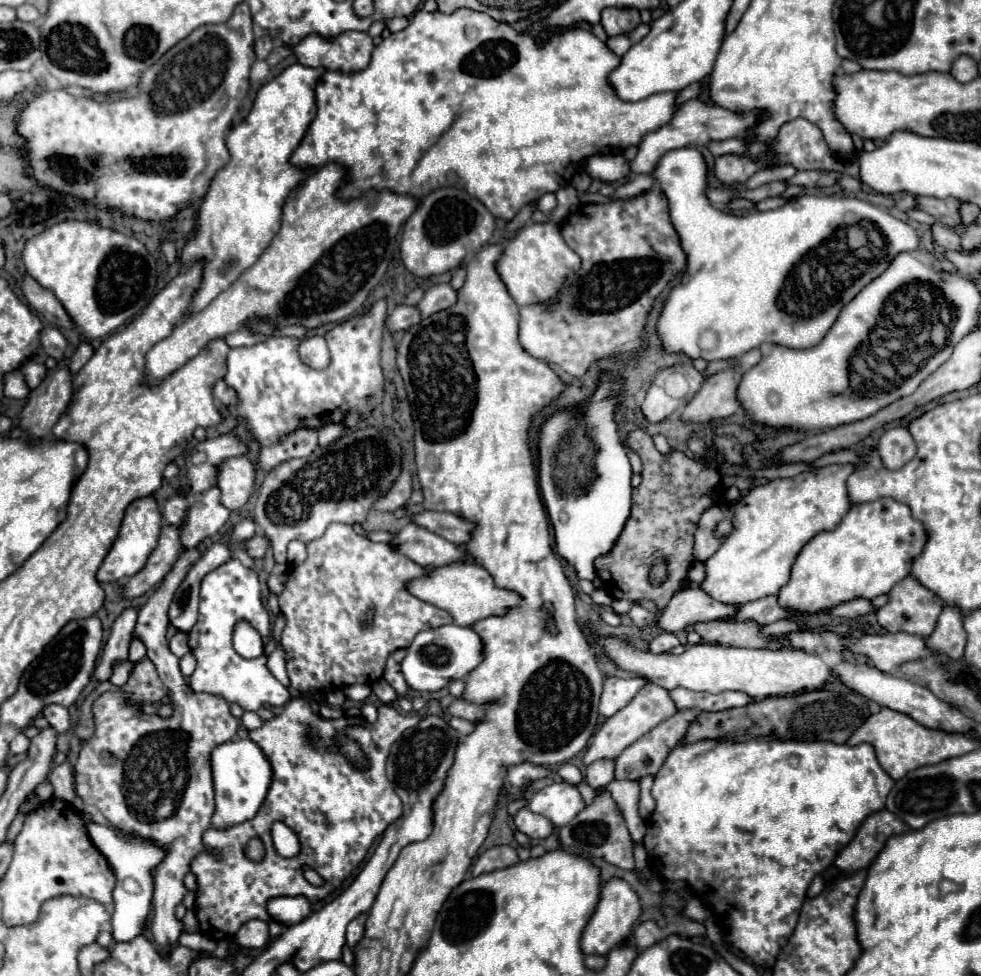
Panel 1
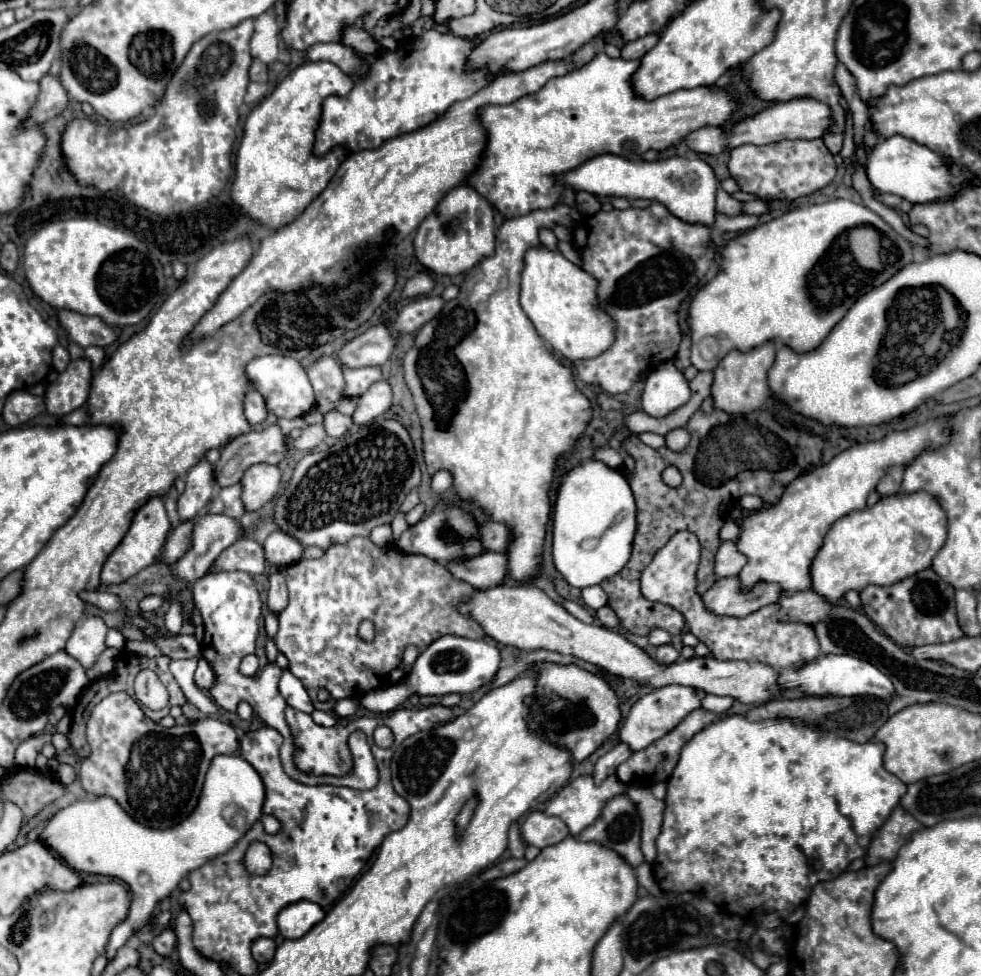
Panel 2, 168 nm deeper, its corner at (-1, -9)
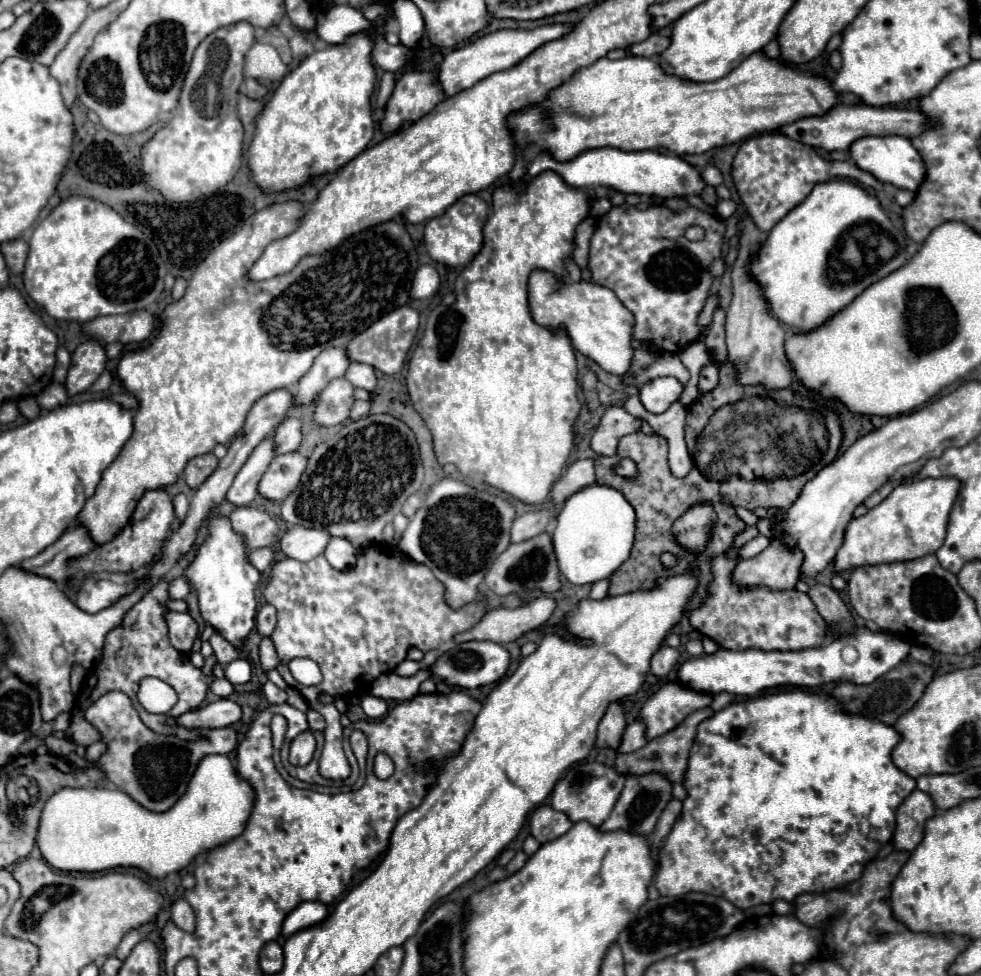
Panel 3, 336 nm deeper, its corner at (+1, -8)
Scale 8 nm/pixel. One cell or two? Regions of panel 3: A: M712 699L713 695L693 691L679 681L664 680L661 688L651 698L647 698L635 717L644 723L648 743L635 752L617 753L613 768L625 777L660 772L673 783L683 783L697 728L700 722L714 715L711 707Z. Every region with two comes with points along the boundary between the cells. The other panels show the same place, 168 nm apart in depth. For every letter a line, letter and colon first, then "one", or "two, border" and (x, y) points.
A: two, border (710, 707), (695, 709), (676, 727), (648, 740)

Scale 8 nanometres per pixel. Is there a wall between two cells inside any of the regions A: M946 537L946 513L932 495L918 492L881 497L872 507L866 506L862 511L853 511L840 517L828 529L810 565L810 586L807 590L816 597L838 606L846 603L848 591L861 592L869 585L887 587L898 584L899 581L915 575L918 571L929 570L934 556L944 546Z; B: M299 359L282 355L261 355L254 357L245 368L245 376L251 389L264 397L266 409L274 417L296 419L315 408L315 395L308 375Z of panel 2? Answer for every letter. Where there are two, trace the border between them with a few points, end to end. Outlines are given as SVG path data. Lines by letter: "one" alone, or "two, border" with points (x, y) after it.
A: one
B: one

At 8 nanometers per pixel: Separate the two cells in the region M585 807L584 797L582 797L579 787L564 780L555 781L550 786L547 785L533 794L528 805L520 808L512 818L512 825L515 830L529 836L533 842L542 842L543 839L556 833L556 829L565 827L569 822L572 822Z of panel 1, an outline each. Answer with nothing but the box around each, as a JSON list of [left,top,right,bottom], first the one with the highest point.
[[528,780,586,829],[512,805,556,842]]

